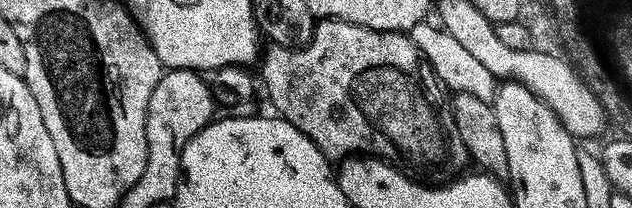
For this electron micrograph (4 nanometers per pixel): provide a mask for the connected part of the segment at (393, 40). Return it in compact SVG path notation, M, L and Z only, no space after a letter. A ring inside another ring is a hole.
M322 18L320 22L314 26L313 36L304 40L303 45L296 47L266 46L259 59L259 68L260 67L261 75L259 71L259 79L263 84L263 91L269 94L269 99L273 102L274 109L277 110L274 112L276 112L280 118L286 119L291 125L295 125L295 129L299 129L299 133L303 133L311 141L315 141L317 148L319 148L330 161L340 161L357 156L376 157L378 159L384 159L402 169L408 169L410 172L418 171L418 173L413 172L418 176L425 175L430 171L430 173L437 178L434 180L437 181L448 180L450 177L464 172L466 168L468 168L465 166L470 166L471 160L469 151L463 145L463 137L459 137L459 129L455 129L455 117L453 116L452 110L450 110L448 106L441 107L441 102L444 101L445 95L447 99L447 88L445 84L442 83L440 77L433 72L429 62L422 57L421 50L415 46L408 34L400 31L376 31L375 29L364 27L358 23L352 23L351 21Z

